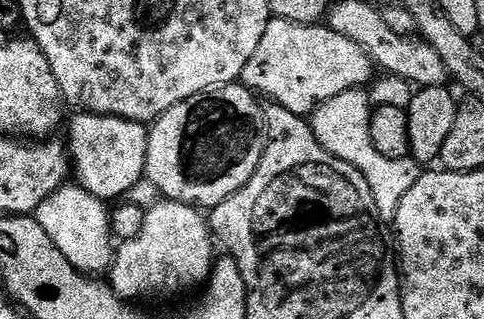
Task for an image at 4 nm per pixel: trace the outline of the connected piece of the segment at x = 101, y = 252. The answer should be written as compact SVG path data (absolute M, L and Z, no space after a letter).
M66 184L56 190L37 209L36 219L68 262L81 273L99 276L112 267L115 236L112 217L102 199L89 193L79 184Z

